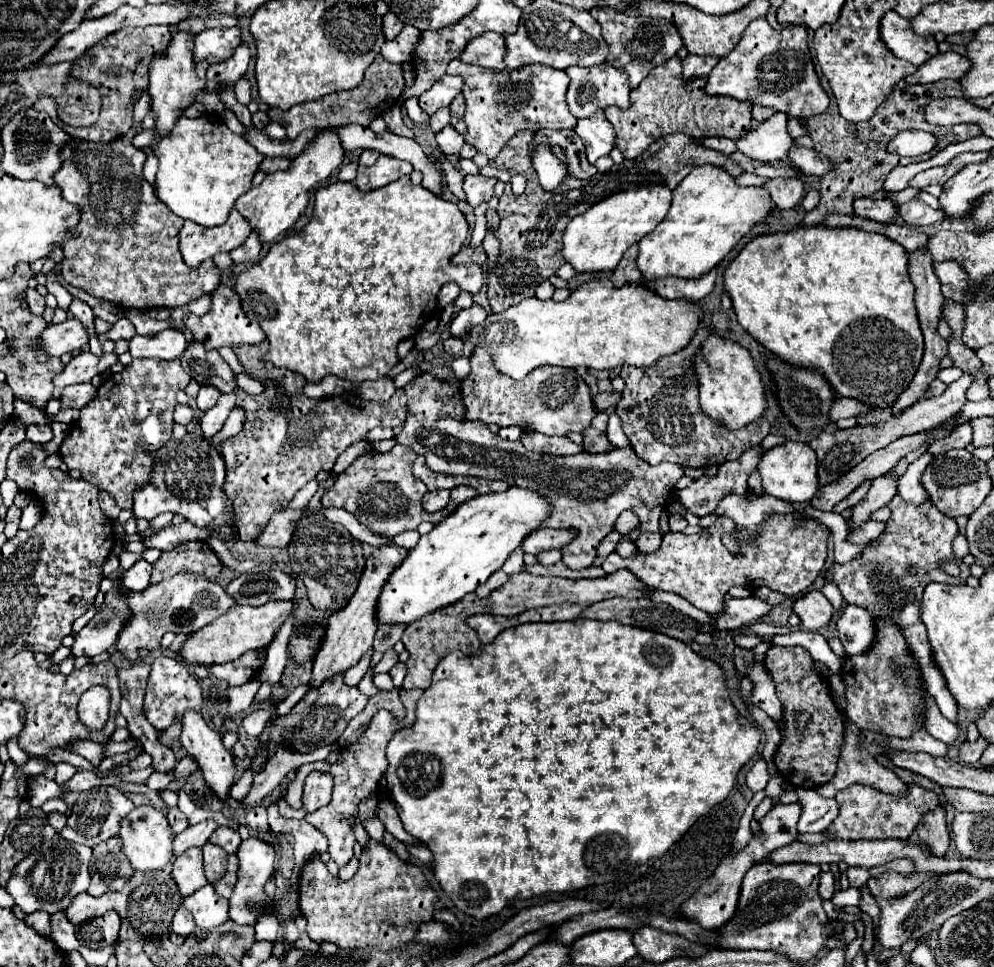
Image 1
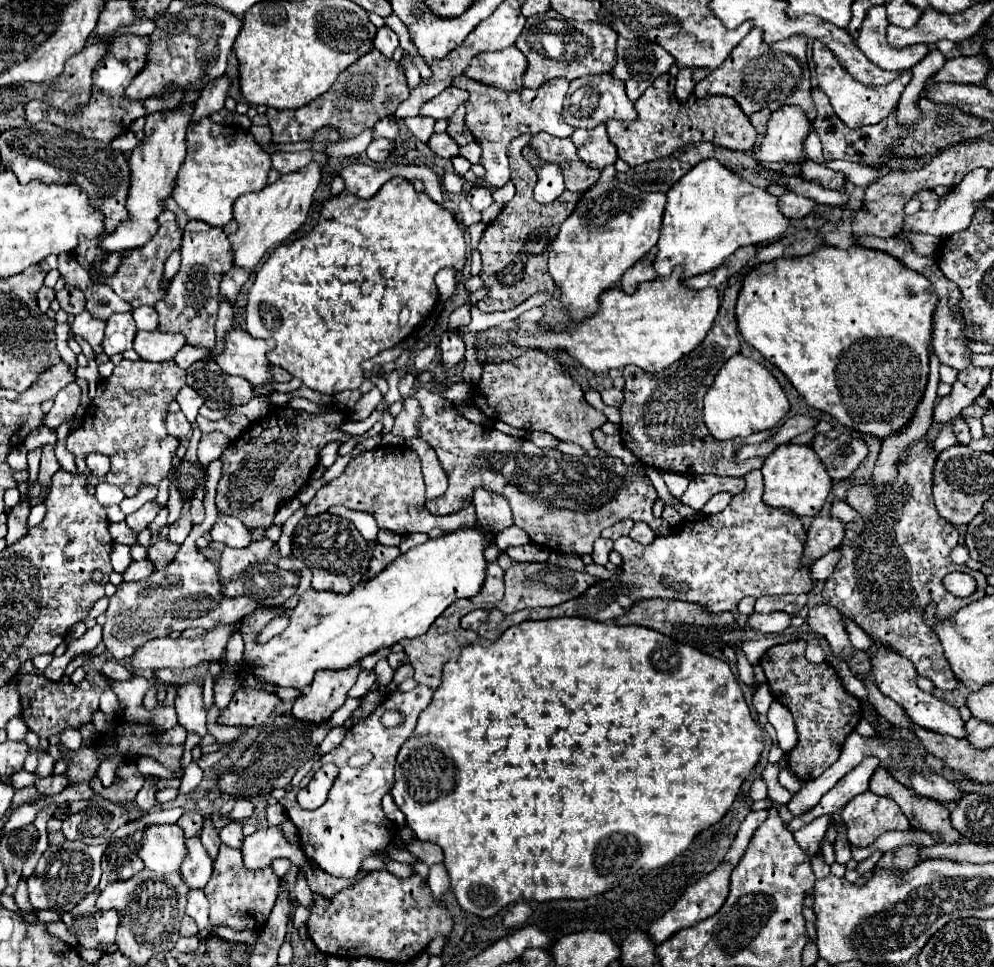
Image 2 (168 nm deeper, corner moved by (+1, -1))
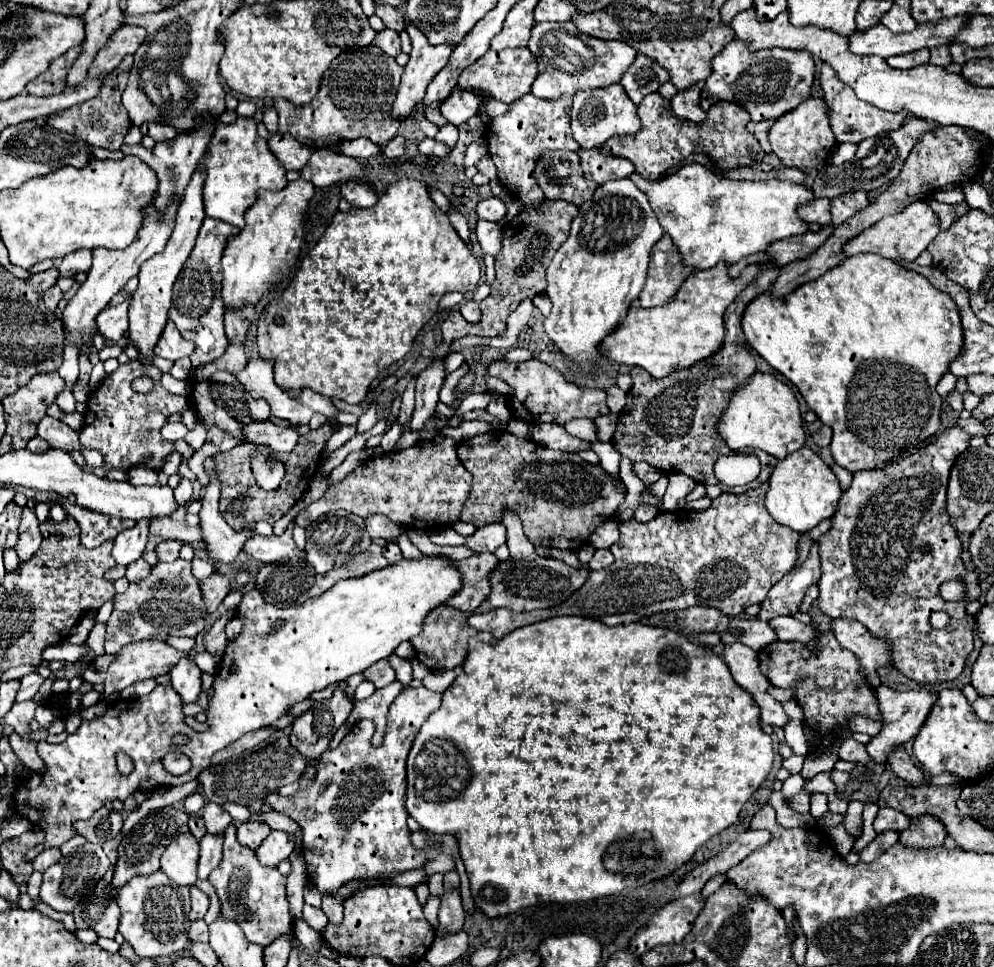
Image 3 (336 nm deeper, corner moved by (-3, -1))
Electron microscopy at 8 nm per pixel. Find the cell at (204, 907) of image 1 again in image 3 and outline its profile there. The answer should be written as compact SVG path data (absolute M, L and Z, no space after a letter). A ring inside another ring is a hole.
M192 886L192 910L190 910L190 920L202 920L208 912L210 898L204 894L200 888Z

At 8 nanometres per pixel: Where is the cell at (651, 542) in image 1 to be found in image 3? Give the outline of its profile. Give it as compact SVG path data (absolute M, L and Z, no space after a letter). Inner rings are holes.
M642 504L638 510L636 510L636 514L634 514L634 518L638 520L638 522L648 522L648 520L652 520L652 518L656 518L660 514L660 510L658 508L652 508L652 506L648 506L648 504Z

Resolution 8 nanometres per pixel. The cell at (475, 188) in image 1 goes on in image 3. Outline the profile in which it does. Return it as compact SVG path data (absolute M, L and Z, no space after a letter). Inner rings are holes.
M486 198L486 200L480 200L478 202L478 208L476 208L476 214L484 220L490 220L490 222L496 222L500 220L504 214L506 214L506 206L502 200L498 198Z

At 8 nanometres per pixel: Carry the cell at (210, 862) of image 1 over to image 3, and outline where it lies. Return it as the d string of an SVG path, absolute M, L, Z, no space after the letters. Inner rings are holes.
M206 804L202 810L202 820L210 834L222 834L232 822L232 816L220 808L220 804Z

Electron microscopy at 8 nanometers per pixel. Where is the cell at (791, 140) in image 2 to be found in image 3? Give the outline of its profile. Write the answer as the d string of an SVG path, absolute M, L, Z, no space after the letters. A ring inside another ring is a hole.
M808 98L804 104L798 104L788 116L780 116L780 120L774 122L770 132L770 144L772 152L780 158L780 162L788 168L820 168L828 162L830 148L834 146L834 134L828 120L828 108L826 102L820 98Z

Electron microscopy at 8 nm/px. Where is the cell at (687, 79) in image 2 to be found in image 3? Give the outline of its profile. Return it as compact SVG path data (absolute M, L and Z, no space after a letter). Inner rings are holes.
M686 88L686 90L680 90L672 98L672 110L680 118L686 118L692 122L702 122L706 118L706 112L700 110L698 102L700 102L700 92L696 92L694 88Z

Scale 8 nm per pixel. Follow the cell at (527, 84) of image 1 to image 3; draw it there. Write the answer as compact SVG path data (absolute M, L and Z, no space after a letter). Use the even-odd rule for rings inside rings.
M524 94L520 100L514 100L512 106L508 106L506 114L492 118L492 128L488 128L486 132L488 154L492 156L498 168L500 182L522 204L538 208L546 198L540 186L536 184L536 178L532 176L534 160L542 150L546 148L578 150L580 148L576 140L572 140L572 132L570 132L570 106L572 106L572 96L560 96L560 100L540 100L532 94Z

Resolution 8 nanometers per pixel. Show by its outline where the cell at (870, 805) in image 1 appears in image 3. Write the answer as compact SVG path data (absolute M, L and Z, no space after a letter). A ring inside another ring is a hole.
M882 806L882 808L878 810L878 814L876 814L874 830L876 830L876 834L882 834L882 832L886 832L886 830L902 832L904 828L908 828L908 824L910 824L910 818L904 816L900 810Z

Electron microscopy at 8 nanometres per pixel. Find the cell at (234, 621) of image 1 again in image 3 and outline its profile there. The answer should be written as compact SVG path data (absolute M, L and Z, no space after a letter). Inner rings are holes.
M140 640L128 644L120 650L116 660L106 670L104 696L114 694L114 690L122 692L138 680L168 674L172 670L172 664L176 664L176 660L182 660L184 656L190 654L176 650L168 642L160 640Z

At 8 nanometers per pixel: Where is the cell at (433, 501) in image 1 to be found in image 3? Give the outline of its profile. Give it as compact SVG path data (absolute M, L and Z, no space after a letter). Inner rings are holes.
M500 430L500 436L492 432L478 434L470 440L460 442L456 452L464 468L472 474L472 492L468 494L468 500L464 502L464 508L460 510L460 520L470 522L476 528L482 528L484 524L500 522L500 512L504 506L508 506L516 514L520 514L524 524L524 534L530 538L534 546L552 546L558 540L560 542L566 540L568 542L566 550L574 550L578 542L586 544L592 532L602 522L614 518L616 510L622 506L626 498L622 482L614 478L612 474L604 472L600 464L588 464L574 452L550 450L546 446L536 444L530 438L518 438L510 434L508 430Z

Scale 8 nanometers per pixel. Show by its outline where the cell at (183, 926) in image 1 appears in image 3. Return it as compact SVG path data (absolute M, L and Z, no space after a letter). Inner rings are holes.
M196 920L196 922L192 922L188 936L190 936L190 940L208 942L208 924L206 924L204 920Z

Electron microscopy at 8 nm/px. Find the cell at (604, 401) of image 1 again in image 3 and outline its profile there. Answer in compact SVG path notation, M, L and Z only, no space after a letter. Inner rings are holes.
M614 384L614 386L610 386L610 388L606 390L606 394L608 394L608 408L610 408L612 412L620 412L620 410L624 408L626 392L620 390L620 388Z

